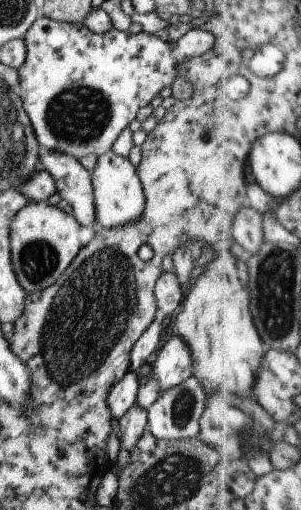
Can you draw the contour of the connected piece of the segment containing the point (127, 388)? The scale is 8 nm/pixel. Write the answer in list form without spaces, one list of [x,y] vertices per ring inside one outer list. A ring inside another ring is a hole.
[[[129,371],[108,394],[107,404],[112,418],[120,419],[136,404],[142,384],[135,373]]]

